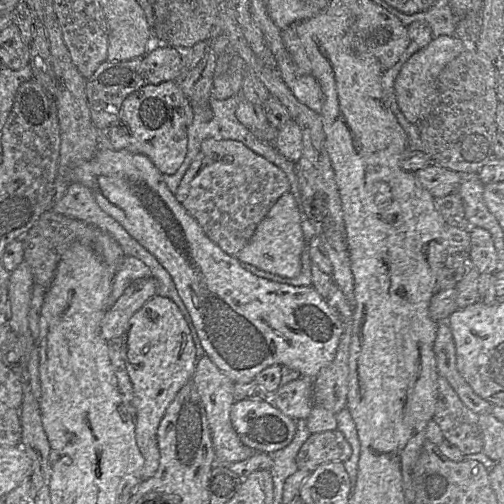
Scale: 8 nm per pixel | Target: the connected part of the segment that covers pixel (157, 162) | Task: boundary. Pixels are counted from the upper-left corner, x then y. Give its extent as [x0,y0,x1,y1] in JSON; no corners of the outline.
[102,81,193,175]

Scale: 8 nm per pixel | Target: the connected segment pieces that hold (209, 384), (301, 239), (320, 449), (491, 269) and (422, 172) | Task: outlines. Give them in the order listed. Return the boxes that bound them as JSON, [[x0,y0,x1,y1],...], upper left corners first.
[[192,355,258,466],[236,192,305,278],[296,430,351,473],[467,227,500,274],[413,164,474,199]]

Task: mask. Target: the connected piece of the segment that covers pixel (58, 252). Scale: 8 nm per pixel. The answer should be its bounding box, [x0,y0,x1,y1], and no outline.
[21,209,125,340]

